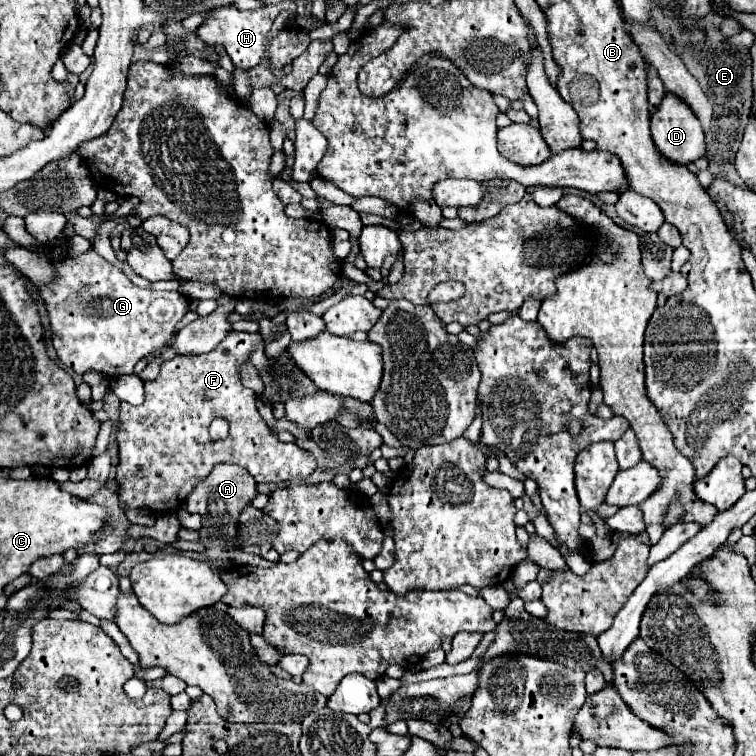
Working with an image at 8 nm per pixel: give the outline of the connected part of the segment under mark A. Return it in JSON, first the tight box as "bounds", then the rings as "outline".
{"bounds":[186,463,256,561],"outline":[[[218,463],[208,477],[198,481],[198,485],[192,489],[192,493],[186,497],[186,511],[188,513],[200,513],[200,515],[212,515],[202,517],[202,529],[200,529],[200,541],[208,545],[204,555],[214,561],[228,559],[230,549],[236,549],[236,523],[238,523],[238,511],[250,503],[250,499],[256,495],[256,481],[250,479],[250,473],[242,471],[244,467],[234,463]]]}

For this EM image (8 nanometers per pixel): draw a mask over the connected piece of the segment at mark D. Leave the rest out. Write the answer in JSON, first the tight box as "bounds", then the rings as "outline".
{"bounds":[650,95,706,165],"outline":[[[664,95],[658,111],[652,115],[650,131],[652,131],[652,139],[654,139],[654,145],[660,151],[660,155],[676,165],[696,163],[698,159],[702,159],[706,155],[704,133],[698,123],[698,117],[692,115],[692,111],[686,107],[686,103],[678,103],[678,99],[674,99],[674,95]]]}

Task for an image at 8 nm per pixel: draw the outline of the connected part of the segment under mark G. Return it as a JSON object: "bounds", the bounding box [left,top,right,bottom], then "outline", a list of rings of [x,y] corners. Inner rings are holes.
{"bounds":[36,249,190,377],"outline":[[[88,249],[86,253],[80,253],[78,257],[58,255],[50,259],[50,263],[52,263],[52,269],[56,271],[56,277],[46,285],[36,285],[36,291],[42,297],[50,315],[52,345],[56,349],[56,355],[60,363],[74,369],[78,375],[84,375],[88,371],[102,373],[104,377],[132,375],[134,365],[142,357],[170,343],[170,339],[174,337],[176,325],[190,311],[190,301],[182,293],[150,291],[150,289],[136,287],[120,267],[108,263],[94,249]]]}

